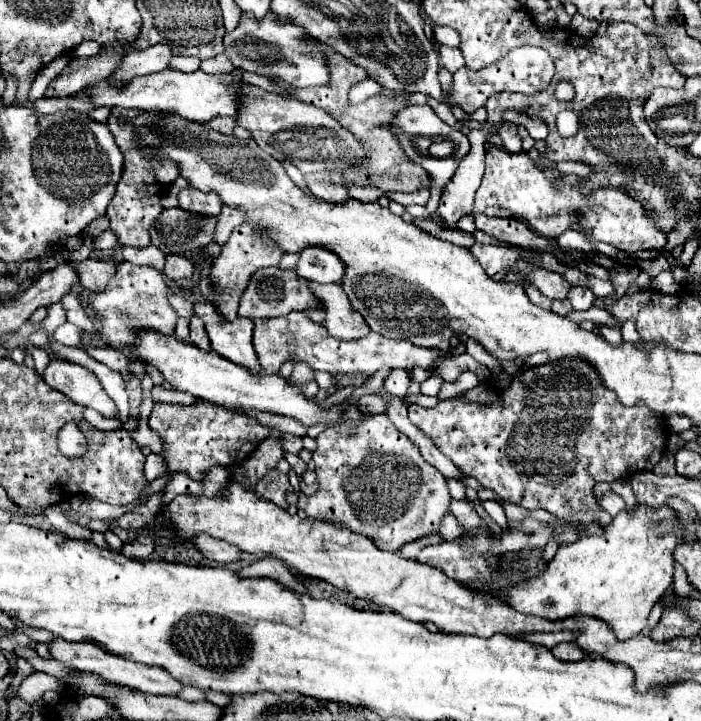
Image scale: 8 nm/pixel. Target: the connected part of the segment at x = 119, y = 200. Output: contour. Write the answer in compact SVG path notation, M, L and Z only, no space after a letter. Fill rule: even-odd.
M108 120L108 128L114 134L120 152L124 154L124 176L116 184L116 194L106 212L106 216L110 220L108 230L116 234L118 246L144 248L150 244L152 224L164 210L160 202L164 196L168 196L174 180L178 178L180 168L176 168L176 164L172 164L172 160L160 160L160 156L152 156L152 160L148 160L148 156L144 156L144 152L140 152L138 144L136 144L136 136L144 136L144 144L148 144L148 148L152 148L152 144L156 144L156 132L148 132L148 128L140 128L140 132L136 132L136 128L132 128L132 124L120 124L120 120Z

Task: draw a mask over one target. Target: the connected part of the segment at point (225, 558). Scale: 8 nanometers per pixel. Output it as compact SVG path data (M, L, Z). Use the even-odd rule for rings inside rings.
M196 536L194 544L206 558L210 558L222 566L240 562L240 558L242 558L242 552L236 546L232 546L224 540L216 540L212 536Z

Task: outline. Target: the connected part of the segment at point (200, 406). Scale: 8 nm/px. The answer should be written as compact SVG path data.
M204 400L190 406L154 404L148 424L166 442L166 452L162 456L168 462L168 470L188 474L194 480L202 480L208 470L218 464L240 466L256 450L256 444L260 444L268 432L272 432L270 426L260 424L252 416L236 414Z

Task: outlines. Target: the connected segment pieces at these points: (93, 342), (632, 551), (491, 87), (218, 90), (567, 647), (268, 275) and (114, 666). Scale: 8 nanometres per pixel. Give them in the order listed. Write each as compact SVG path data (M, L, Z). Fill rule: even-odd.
M202 256L202 258L196 258L194 260L194 274L192 278L184 278L184 280L172 280L172 284L166 282L166 276L164 272L152 268L152 266L134 266L126 260L120 260L116 262L116 272L114 276L110 276L108 284L104 290L100 292L90 292L90 290L82 290L80 292L80 298L84 302L88 302L88 308L92 310L92 316L96 320L102 320L102 326L98 332L90 334L90 332L84 332L82 336L82 344L84 346L94 346L94 348L100 348L100 346L108 346L108 348L116 348L116 350L124 350L124 348L132 348L134 342L136 342L136 336L140 330L144 328L152 328L164 336L168 334L174 334L174 326L176 326L176 314L168 302L168 296L170 294L180 294L180 290L188 290L194 298L194 302L202 302L204 296L196 290L198 286L198 278L200 278L200 272L212 264L212 258L208 256ZM118 318L122 318L122 322L118 322ZM106 328L112 332L108 336Z
M638 504L632 512L622 510L614 516L612 524L606 526L606 530L600 536L582 536L572 544L562 546L556 556L548 562L546 572L538 578L532 578L528 582L522 582L512 588L512 592L506 596L506 602L512 604L518 612L524 614L536 614L536 616L554 616L554 620L564 620L574 614L588 614L594 618L604 620L612 632L620 638L626 640L634 634L646 632L648 630L648 614L652 606L670 590L674 582L674 548L682 542L682 532L680 532L680 522L676 520L676 514L668 506L646 506ZM670 520L672 532L658 534L660 532L660 522Z
M520 46L512 48L500 62L490 64L480 70L470 70L468 66L454 72L452 96L446 98L446 104L458 104L464 112L474 112L486 104L492 94L498 92L520 92L520 94L538 94L542 92L554 76L554 62L544 48L538 46Z
M166 68L156 74L138 76L138 78L134 76L128 84L124 84L124 88L116 88L110 80L100 80L96 84L90 84L90 88L84 88L84 92L88 92L88 100L92 100L96 108L108 106L108 108L162 110L162 112L176 112L182 118L192 120L192 122L208 122L216 116L232 116L232 118L236 116L236 106L238 106L236 96L228 88L228 84L234 78L240 78L238 72L214 76L202 70L186 74L186 72Z
M562 642L562 644L556 644L552 648L552 654L558 658L558 660L566 660L566 662L576 662L576 660L582 660L586 654L572 642Z
M260 268L256 274L252 274L250 284L246 292L242 294L238 316L246 316L252 320L254 318L276 318L276 316L286 316L294 310L302 310L302 312L322 310L320 300L316 300L316 294L310 290L310 280L296 276L294 270Z
M54 638L48 648L50 648L50 654L56 660L60 660L64 664L70 664L76 670L98 674L98 676L102 676L108 682L124 684L124 686L134 688L134 690L142 690L142 692L156 694L156 696L178 696L182 692L182 688L184 688L178 680L174 680L168 672L164 672L164 668L144 666L144 664L138 664L138 662L132 662L132 660L122 660L120 656L112 656L110 652L104 652L98 644L92 644L92 642L72 644L72 642L64 640L64 638Z

